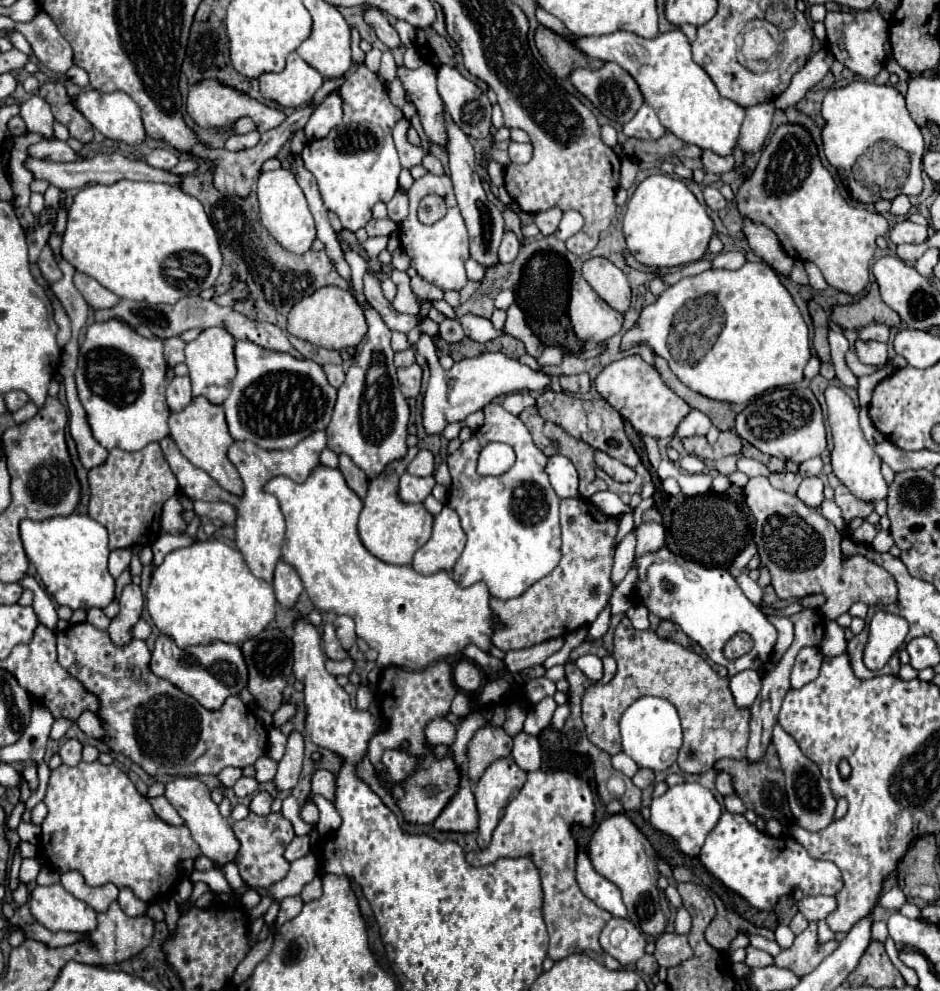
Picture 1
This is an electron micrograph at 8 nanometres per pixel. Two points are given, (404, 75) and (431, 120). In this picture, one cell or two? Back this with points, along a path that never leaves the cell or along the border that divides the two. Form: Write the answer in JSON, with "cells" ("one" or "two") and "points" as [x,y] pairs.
{"cells":"one","points":[[430,92]]}

